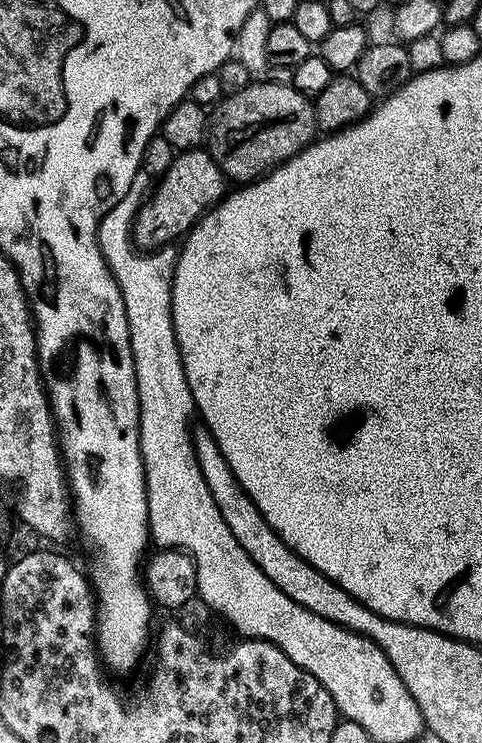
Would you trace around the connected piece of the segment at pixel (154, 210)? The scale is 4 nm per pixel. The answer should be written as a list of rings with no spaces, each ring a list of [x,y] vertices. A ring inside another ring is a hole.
[[[203,147],[181,151],[177,156],[180,157],[165,170],[164,177],[157,184],[155,181],[150,195],[141,203],[136,219],[132,221],[132,239],[137,249],[159,250],[179,241],[205,212],[215,208],[226,195],[224,171]]]

